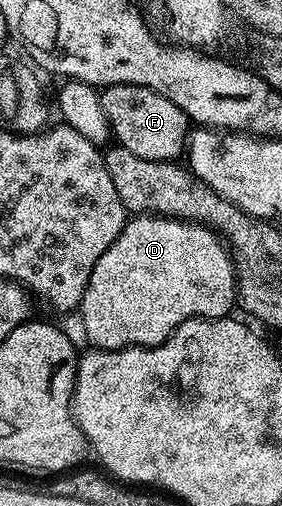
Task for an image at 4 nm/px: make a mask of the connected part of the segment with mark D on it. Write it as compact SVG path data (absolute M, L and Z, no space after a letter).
M135 215L126 222L107 253L95 261L81 298L79 316L81 327L96 350L122 351L125 347L159 345L188 319L224 319L236 303L237 269L226 244L212 227L162 215Z

